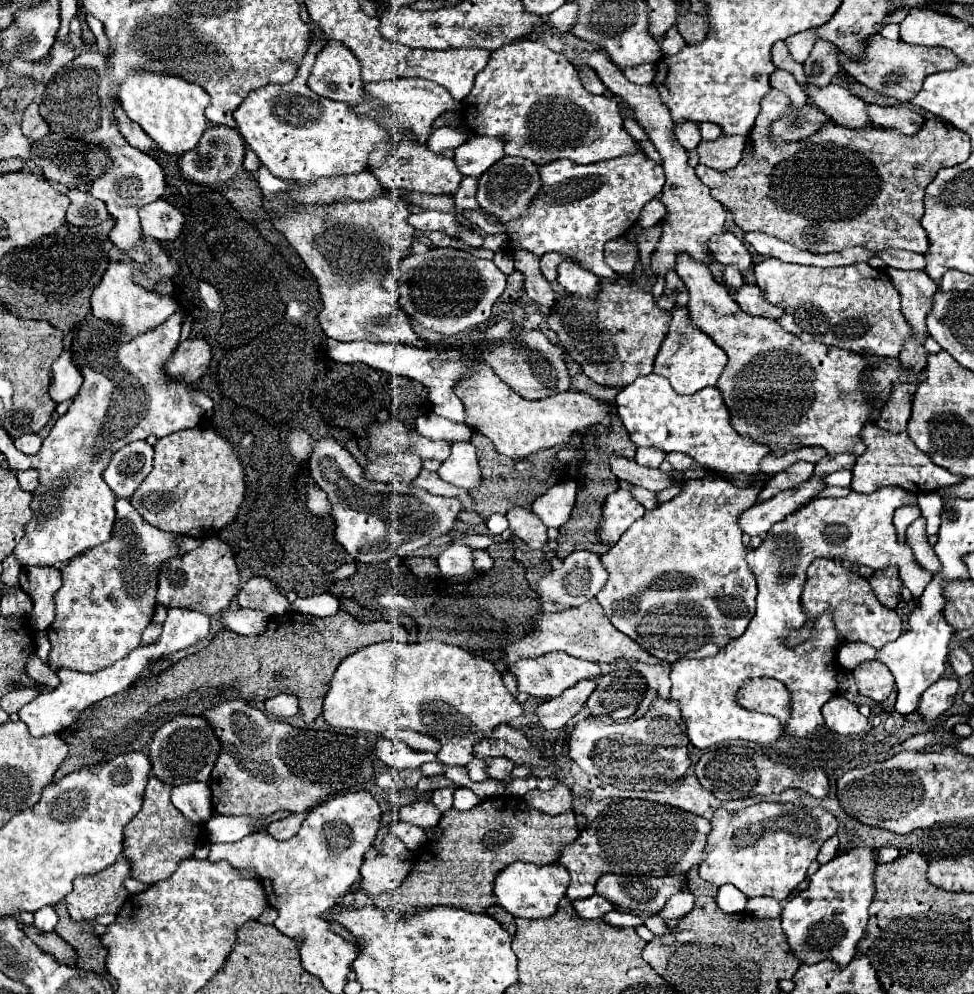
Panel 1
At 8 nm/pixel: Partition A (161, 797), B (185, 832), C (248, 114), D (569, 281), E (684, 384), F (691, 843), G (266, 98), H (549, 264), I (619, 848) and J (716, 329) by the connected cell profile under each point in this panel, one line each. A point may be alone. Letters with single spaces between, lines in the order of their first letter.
A B
C G
D
E
F I
H
J

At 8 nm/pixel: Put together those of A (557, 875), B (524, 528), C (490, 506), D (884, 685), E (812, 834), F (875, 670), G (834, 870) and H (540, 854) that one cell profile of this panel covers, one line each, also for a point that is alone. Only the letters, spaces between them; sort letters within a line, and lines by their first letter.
A
B
C
D F
E
G
H

